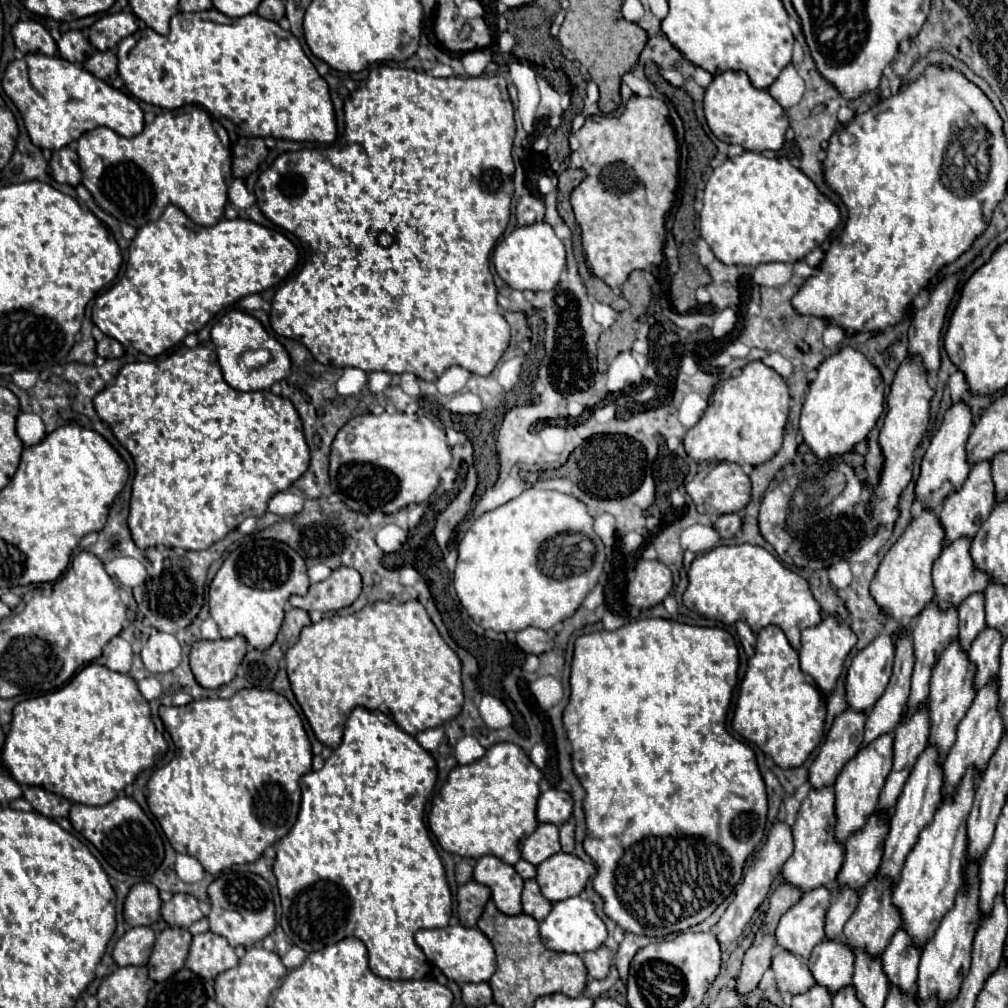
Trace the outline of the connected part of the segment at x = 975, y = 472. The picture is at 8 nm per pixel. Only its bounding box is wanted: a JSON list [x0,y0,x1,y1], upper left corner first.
[939,462,995,544]

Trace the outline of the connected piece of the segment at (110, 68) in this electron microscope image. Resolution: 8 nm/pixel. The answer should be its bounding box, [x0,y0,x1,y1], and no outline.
[85,50,119,84]

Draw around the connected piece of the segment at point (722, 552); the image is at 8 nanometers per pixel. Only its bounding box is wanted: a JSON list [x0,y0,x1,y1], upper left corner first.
[683,544,821,650]

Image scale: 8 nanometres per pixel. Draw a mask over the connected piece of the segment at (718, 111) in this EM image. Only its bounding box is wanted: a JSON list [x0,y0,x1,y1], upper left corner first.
[703,70,789,152]

